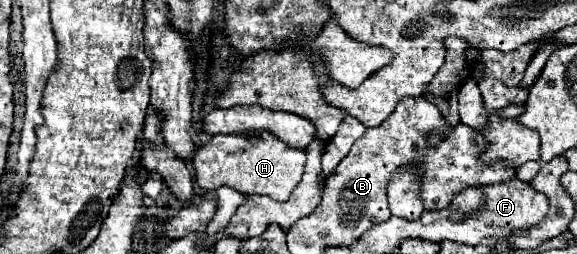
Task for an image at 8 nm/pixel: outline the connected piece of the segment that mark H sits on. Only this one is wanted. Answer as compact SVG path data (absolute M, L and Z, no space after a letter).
M259 131L257 141L251 141L249 135L217 135L195 151L193 167L197 183L203 191L229 185L241 193L261 193L275 201L285 201L297 181L301 181L305 149L293 149L269 131Z

